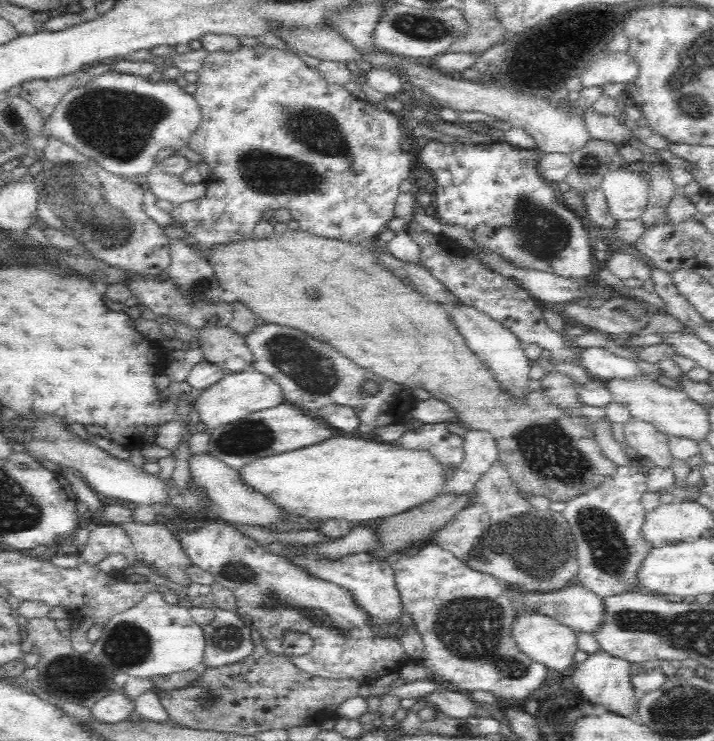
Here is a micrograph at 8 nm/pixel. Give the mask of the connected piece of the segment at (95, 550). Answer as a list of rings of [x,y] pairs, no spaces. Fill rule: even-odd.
[[[98,525],[90,532],[88,542],[79,548],[78,556],[86,563],[96,564],[110,554],[122,554],[127,562],[127,571],[138,565],[136,550],[126,535],[116,525]]]

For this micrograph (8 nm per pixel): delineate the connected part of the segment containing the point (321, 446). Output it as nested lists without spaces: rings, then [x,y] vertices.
[[[334,436],[290,452],[262,456],[238,470],[240,479],[268,497],[278,508],[300,520],[344,519],[364,522],[388,518],[446,493],[450,474],[428,452],[414,452],[390,444]]]

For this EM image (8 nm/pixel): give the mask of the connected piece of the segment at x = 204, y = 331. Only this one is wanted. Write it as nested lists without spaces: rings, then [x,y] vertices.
[[[210,323],[194,332],[202,358],[217,364],[224,373],[242,372],[250,369],[252,353],[246,347],[244,336],[228,326],[214,326]]]

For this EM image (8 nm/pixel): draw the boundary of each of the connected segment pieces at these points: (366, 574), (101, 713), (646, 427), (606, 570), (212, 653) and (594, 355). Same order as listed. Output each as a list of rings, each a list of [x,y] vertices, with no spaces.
[[[288,543],[285,552],[280,555],[303,572],[319,580],[337,584],[352,593],[354,601],[362,611],[368,613],[371,622],[392,622],[401,615],[403,605],[395,583],[394,572],[386,560],[376,559],[372,554],[355,553],[334,559],[322,555],[316,545],[295,546]]]
[[[110,692],[94,703],[91,708],[93,719],[104,724],[116,724],[126,721],[133,708],[133,701],[122,692]]]
[[[632,417],[618,429],[618,433],[624,442],[638,451],[640,458],[652,460],[657,467],[670,467],[673,456],[669,436],[656,430],[653,424]]]
[[[619,466],[611,479],[606,479],[590,492],[580,493],[580,496],[567,502],[560,513],[564,515],[575,541],[579,569],[576,580],[603,600],[630,592],[646,593],[637,584],[640,568],[654,548],[644,539],[647,512],[640,498],[646,492],[647,478],[638,469]]]
[[[213,606],[212,622],[201,627],[205,646],[199,671],[236,664],[254,652],[251,630],[233,611]]]
[[[604,348],[579,349],[577,364],[584,368],[588,377],[603,382],[614,378],[645,376],[636,361],[616,356]]]

